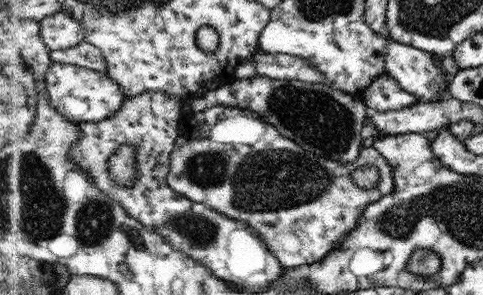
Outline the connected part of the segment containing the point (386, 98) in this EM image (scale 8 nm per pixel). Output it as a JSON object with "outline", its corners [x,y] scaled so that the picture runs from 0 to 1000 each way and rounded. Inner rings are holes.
{"outline":[[[799,247],[778,264],[752,322],[760,363],[795,380],[828,376],[865,346],[861,322],[832,305],[828,285]]]}

